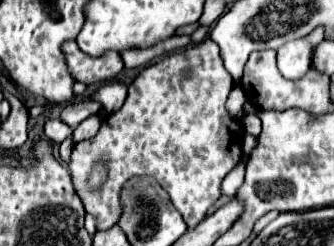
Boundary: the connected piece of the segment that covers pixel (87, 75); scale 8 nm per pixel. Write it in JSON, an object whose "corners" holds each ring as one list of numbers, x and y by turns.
{"corners":[[67,40,61,46,61,50,65,54,69,74,77,82,83,82,85,86,111,80,123,70,123,60,117,52,109,52,109,54,103,54,101,58,93,58,81,52,75,40]]}

